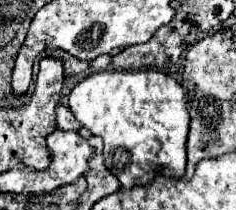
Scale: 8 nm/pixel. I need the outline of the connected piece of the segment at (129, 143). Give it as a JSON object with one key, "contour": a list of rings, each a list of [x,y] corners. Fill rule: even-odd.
{"contour":[[[103,70],[81,80],[69,94],[69,110],[75,120],[83,124],[83,128],[101,136],[105,142],[105,166],[117,176],[123,188],[131,188],[133,184],[147,184],[153,180],[157,170],[163,170],[169,178],[181,178],[185,174],[185,140],[189,128],[187,114],[187,98],[185,90],[179,82],[159,70],[139,70],[139,72],[121,72]]]}

